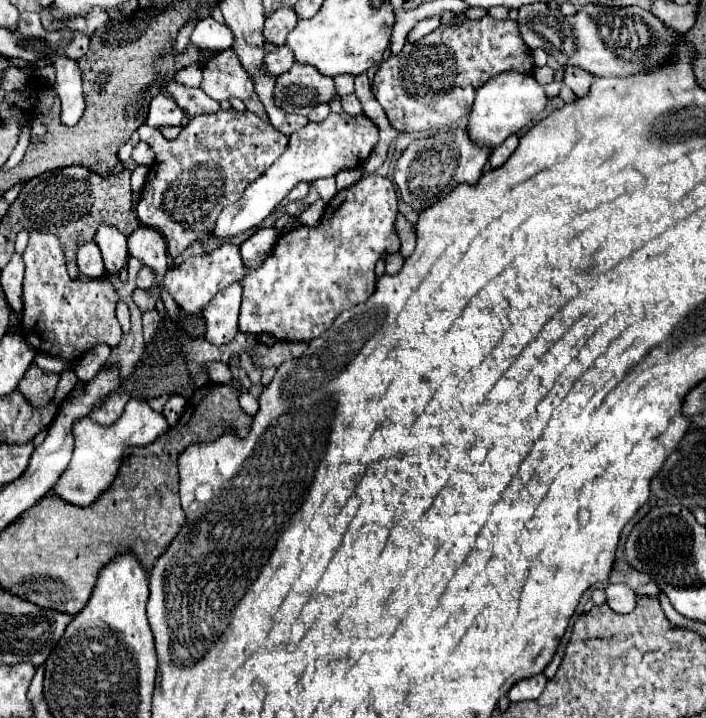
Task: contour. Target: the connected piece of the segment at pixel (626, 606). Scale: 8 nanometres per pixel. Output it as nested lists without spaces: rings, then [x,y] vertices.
[[[607,587],[605,597],[607,605],[617,613],[629,613],[635,607],[635,591],[621,591],[625,587]]]

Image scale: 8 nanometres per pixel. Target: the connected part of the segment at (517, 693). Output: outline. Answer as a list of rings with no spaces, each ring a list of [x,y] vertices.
[[[543,673],[527,677],[527,679],[521,679],[519,683],[515,683],[515,687],[511,687],[511,691],[507,693],[507,697],[509,697],[509,701],[537,699],[543,693],[545,683],[547,683],[547,677]]]

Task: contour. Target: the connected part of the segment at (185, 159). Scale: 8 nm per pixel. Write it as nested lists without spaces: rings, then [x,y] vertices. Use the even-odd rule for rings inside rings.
[[[235,109],[191,119],[173,141],[147,125],[141,125],[138,134],[155,151],[155,163],[143,187],[137,217],[165,237],[171,257],[181,255],[193,241],[205,241],[223,207],[237,203],[245,187],[259,179],[287,145],[287,137],[281,131],[275,131],[275,127],[249,111],[239,113]]]

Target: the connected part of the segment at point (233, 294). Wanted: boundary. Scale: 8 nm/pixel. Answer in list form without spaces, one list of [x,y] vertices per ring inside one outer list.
[[[237,283],[223,289],[211,299],[211,303],[207,305],[207,311],[203,311],[203,317],[207,323],[205,339],[209,343],[225,345],[237,335],[239,305],[241,305],[241,287]]]

